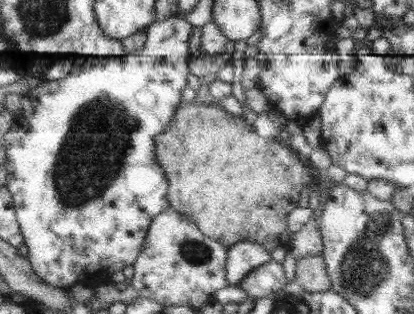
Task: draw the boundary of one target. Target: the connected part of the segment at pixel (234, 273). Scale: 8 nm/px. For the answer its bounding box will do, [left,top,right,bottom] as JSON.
[227,242,272,286]

